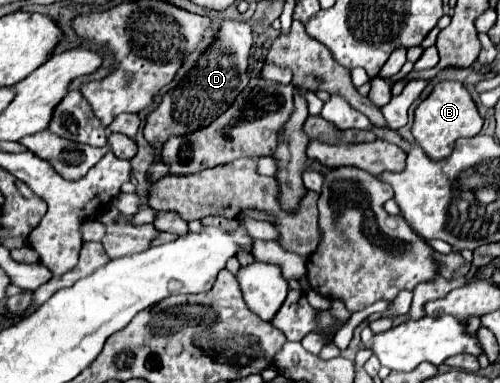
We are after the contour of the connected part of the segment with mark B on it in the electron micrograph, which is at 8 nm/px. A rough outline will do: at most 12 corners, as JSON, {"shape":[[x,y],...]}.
{"shape":[[439,82],[415,108],[415,142],[433,158],[483,118],[461,82]]}

